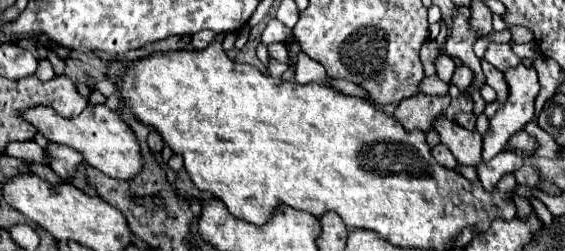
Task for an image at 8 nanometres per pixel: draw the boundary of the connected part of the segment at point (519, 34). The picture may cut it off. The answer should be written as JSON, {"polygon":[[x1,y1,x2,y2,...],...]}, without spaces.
{"polygon":[[511,26,509,30,513,34,513,42,515,44,523,44,523,42,533,42,535,40,533,38,533,32,527,30,527,28,523,28,523,26]]}

